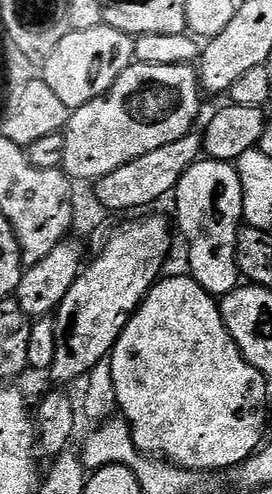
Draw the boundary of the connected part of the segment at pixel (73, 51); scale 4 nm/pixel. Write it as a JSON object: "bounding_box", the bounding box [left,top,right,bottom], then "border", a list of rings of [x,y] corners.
{"bounding_box":[42,23,136,110],"border":[[[102,23],[94,26],[94,30],[73,30],[58,42],[54,54],[50,54],[42,62],[42,79],[54,95],[69,110],[86,106],[99,96],[105,96],[114,86],[118,74],[126,70],[136,59],[136,42],[133,37],[122,30],[114,30],[110,25]]]}

